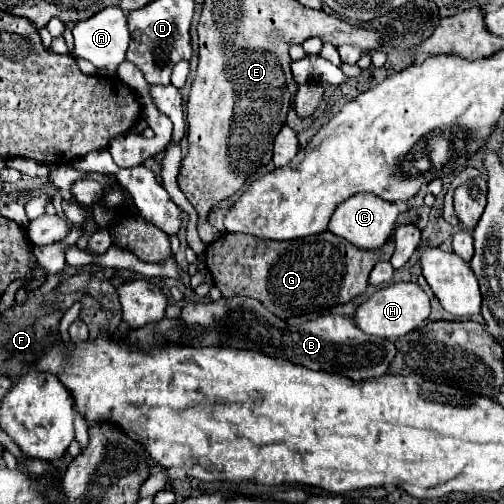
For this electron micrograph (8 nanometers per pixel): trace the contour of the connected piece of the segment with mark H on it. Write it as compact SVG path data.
M398 282L380 288L368 302L364 302L356 314L354 322L356 326L366 334L376 334L388 340L396 340L398 336L404 336L418 328L424 320L430 316L430 298L416 282Z

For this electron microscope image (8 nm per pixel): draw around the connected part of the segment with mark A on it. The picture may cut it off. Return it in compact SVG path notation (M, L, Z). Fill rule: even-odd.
M108 6L100 10L98 14L90 16L84 22L78 22L72 28L74 34L74 56L84 58L92 62L96 68L104 68L110 76L116 76L118 66L126 60L126 50L130 44L130 32L128 32L128 18L126 12L118 6Z

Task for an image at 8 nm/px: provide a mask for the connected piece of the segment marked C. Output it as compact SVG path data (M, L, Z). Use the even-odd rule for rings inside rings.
M354 194L342 202L330 218L328 230L360 250L380 250L392 236L400 208L394 202L384 202L374 194Z

